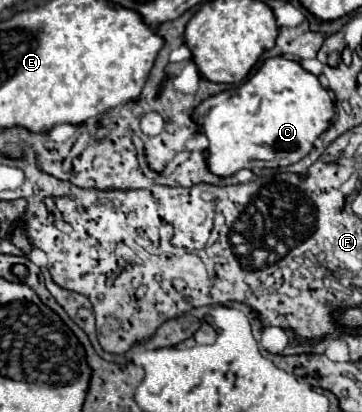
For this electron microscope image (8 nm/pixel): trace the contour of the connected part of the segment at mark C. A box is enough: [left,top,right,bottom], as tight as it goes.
[195,57,335,177]

